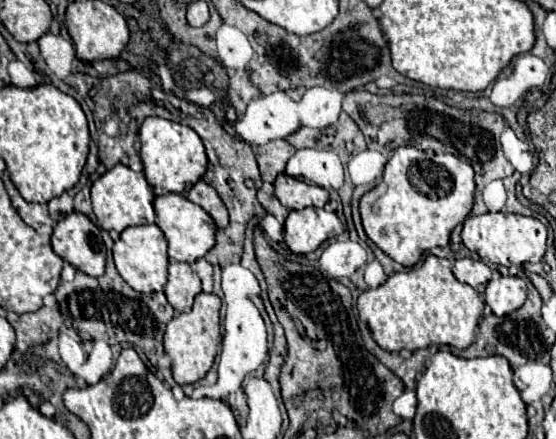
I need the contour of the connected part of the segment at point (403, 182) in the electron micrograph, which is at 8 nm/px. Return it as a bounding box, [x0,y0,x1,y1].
[359,145,473,267]

